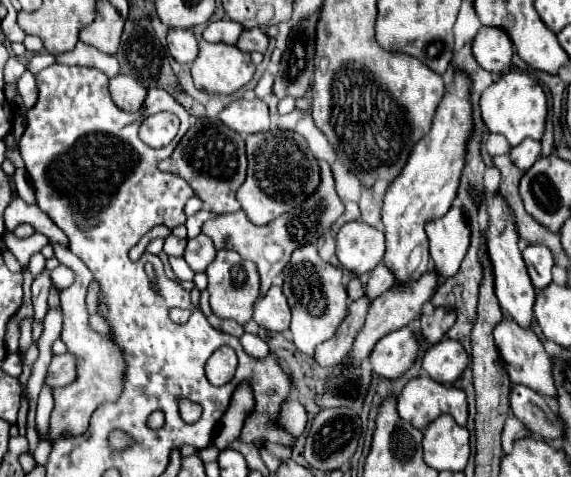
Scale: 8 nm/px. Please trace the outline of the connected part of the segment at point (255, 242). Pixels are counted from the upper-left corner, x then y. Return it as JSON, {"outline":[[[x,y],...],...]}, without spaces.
{"outline":[[[323,161],[319,163],[319,167],[321,167],[321,189],[313,197],[309,197],[309,201],[305,201],[305,205],[301,207],[301,213],[285,213],[285,215],[277,217],[275,221],[271,221],[269,225],[257,227],[247,219],[245,211],[239,209],[229,215],[215,215],[203,225],[203,233],[213,239],[215,249],[233,249],[241,257],[245,257],[247,261],[253,261],[257,265],[257,271],[261,277],[261,297],[269,291],[273,279],[285,269],[285,265],[291,259],[291,253],[297,247],[315,243],[321,235],[327,235],[333,221],[337,221],[337,217],[341,217],[343,203],[335,191],[335,181],[331,177],[331,169]]]}

